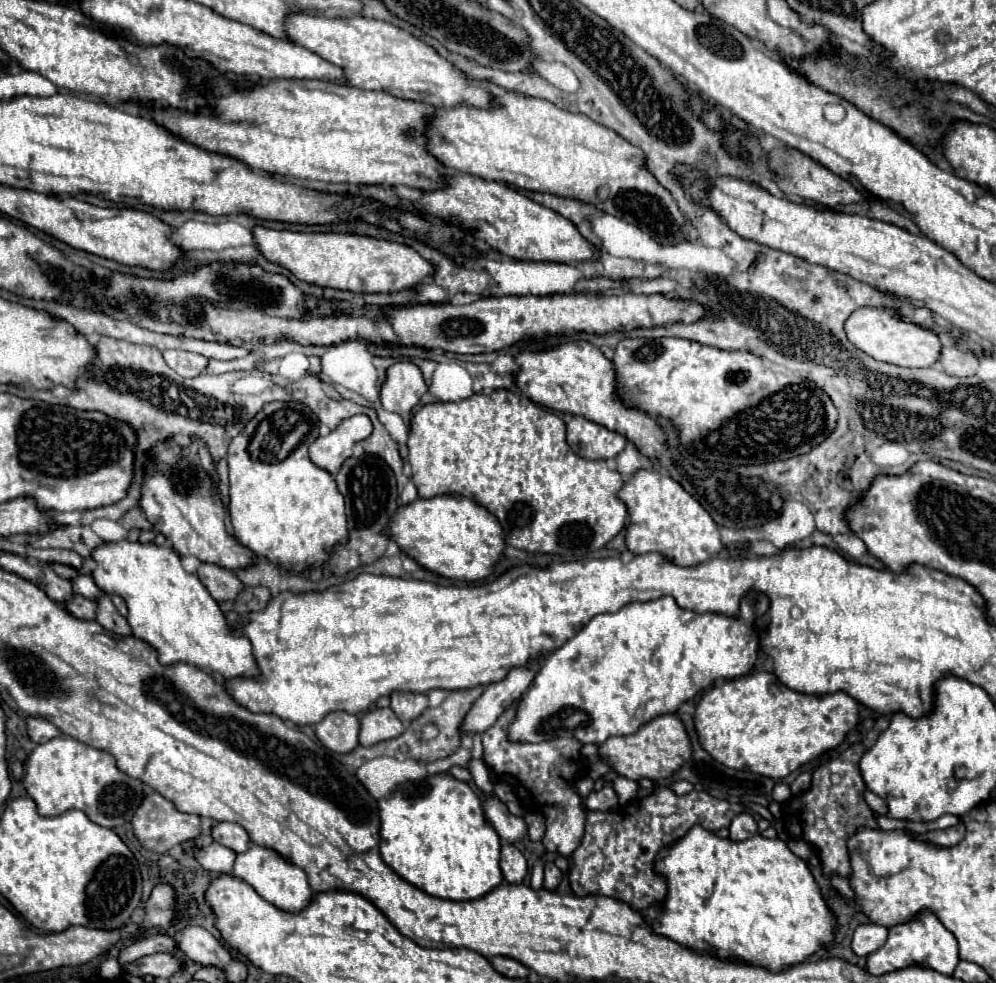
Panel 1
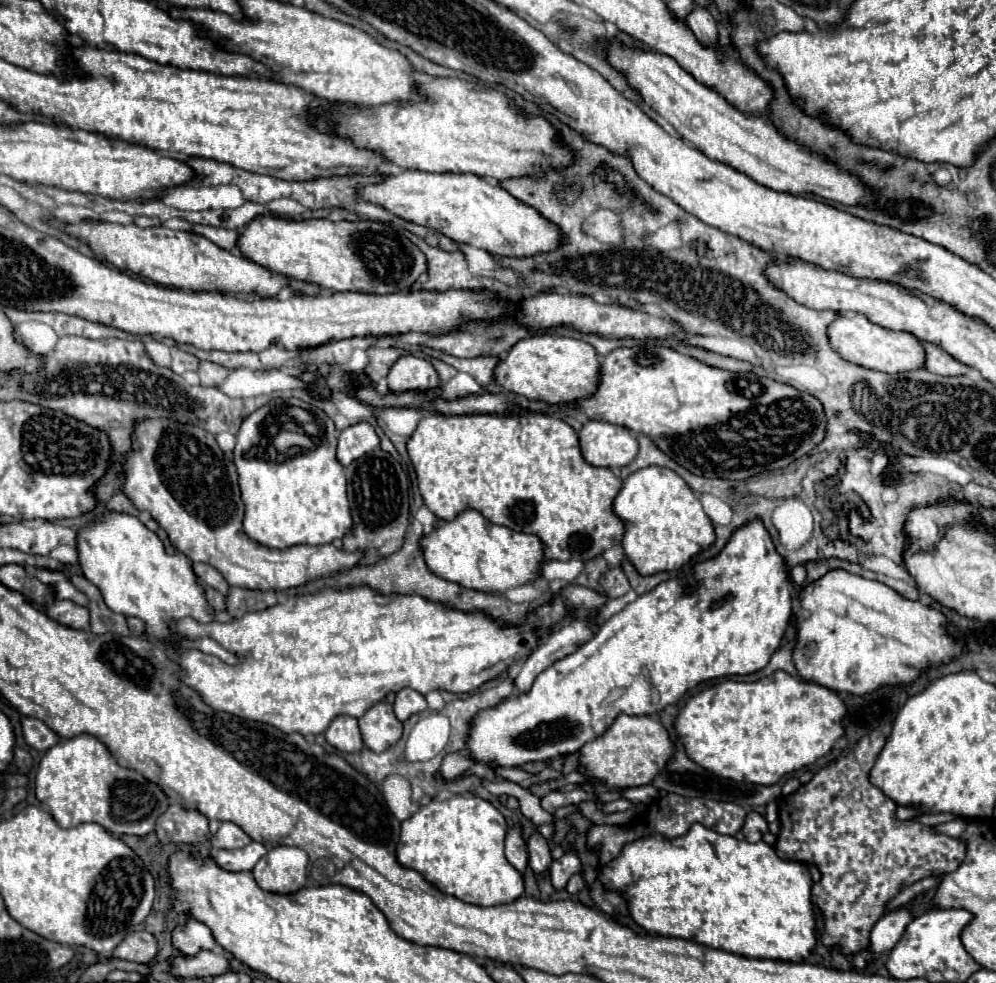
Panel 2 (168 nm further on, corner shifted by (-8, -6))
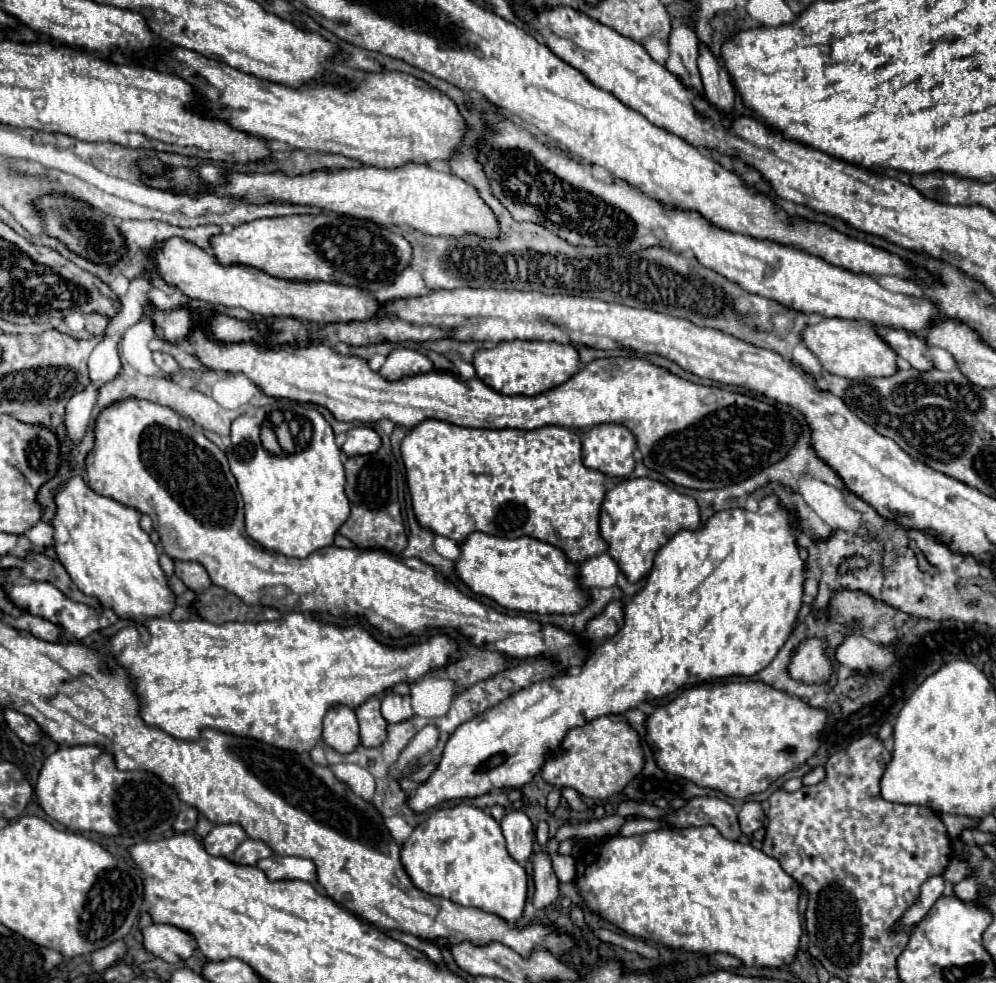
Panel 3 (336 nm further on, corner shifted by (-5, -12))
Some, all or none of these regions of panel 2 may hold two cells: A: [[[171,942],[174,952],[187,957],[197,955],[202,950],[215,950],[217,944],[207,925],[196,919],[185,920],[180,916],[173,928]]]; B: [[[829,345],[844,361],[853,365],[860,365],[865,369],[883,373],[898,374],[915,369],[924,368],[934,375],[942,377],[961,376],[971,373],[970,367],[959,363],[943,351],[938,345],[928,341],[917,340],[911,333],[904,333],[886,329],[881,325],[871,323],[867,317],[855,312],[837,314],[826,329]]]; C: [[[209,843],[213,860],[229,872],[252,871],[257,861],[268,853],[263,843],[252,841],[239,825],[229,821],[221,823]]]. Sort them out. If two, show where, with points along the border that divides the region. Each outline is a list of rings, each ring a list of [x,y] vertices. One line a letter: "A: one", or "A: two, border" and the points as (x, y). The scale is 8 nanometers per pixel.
A: one
B: two, border (919, 340), (918, 342), (924, 351), (924, 367)
C: two, border (251, 839), (246, 845), (238, 848), (219, 848), (212, 851)

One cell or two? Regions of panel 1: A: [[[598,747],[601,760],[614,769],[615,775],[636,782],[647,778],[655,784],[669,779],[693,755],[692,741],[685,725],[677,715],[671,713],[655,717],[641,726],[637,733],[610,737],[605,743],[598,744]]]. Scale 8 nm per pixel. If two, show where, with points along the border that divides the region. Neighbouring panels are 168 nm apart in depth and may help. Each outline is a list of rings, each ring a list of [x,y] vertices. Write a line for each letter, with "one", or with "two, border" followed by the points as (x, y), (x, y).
A: one

